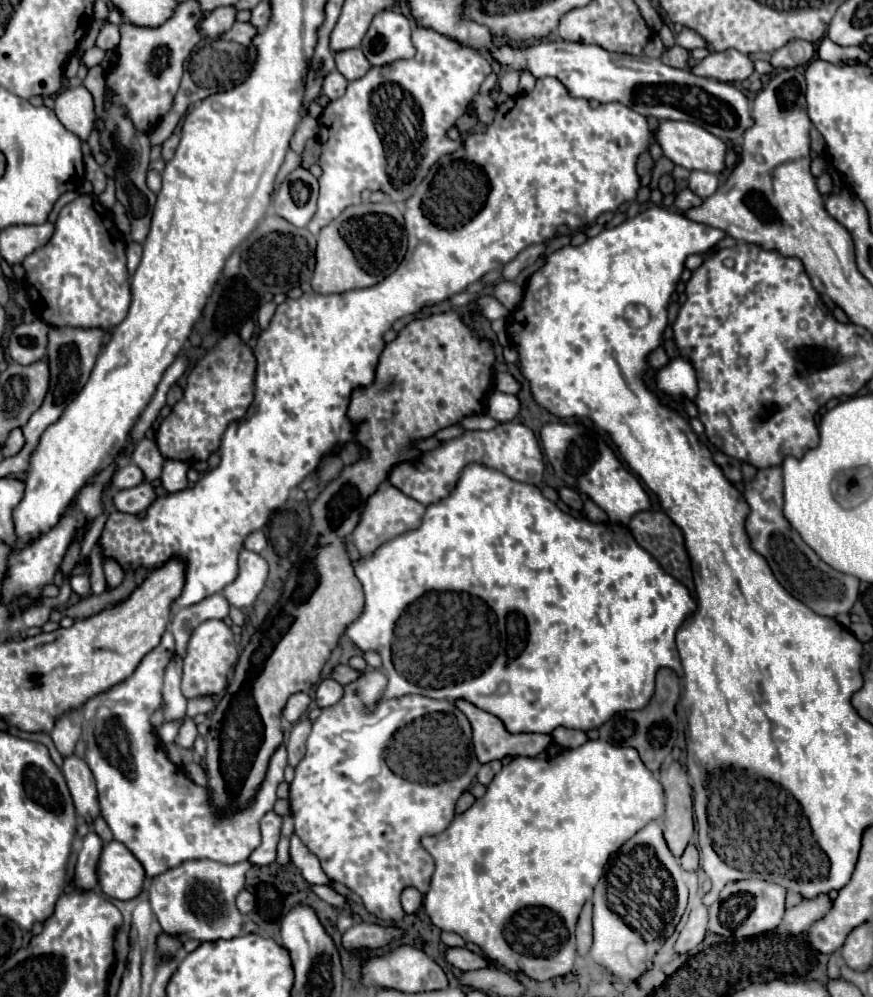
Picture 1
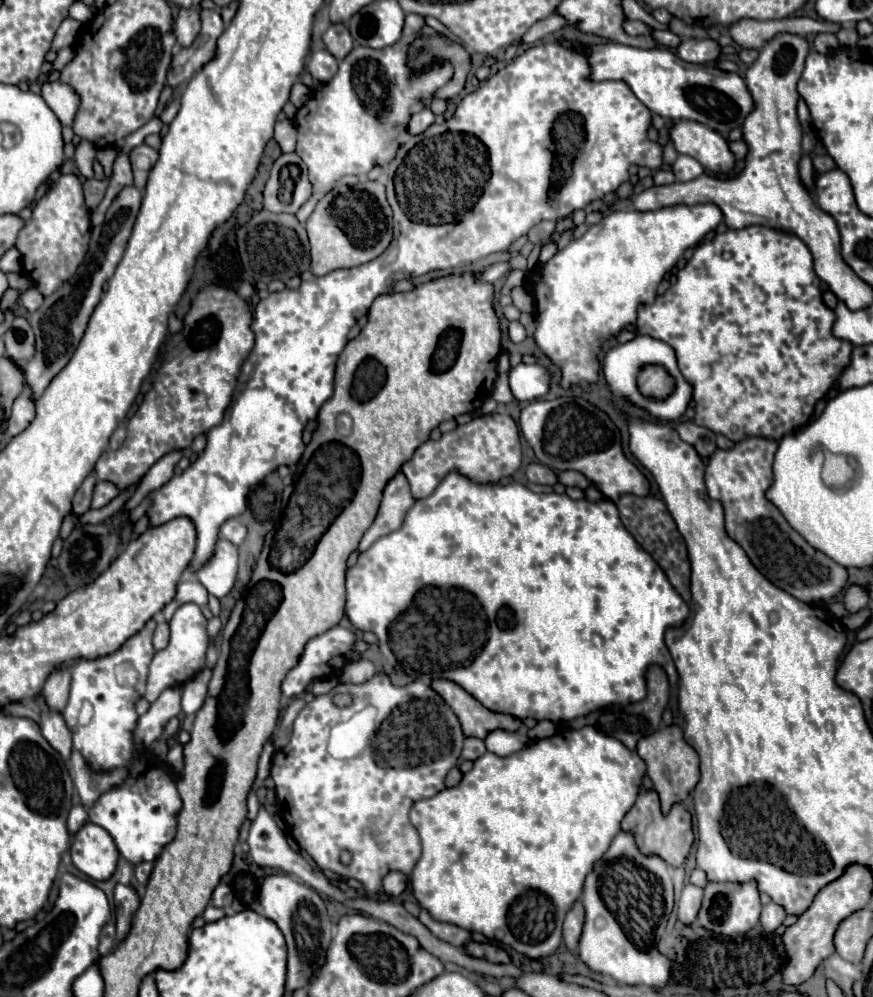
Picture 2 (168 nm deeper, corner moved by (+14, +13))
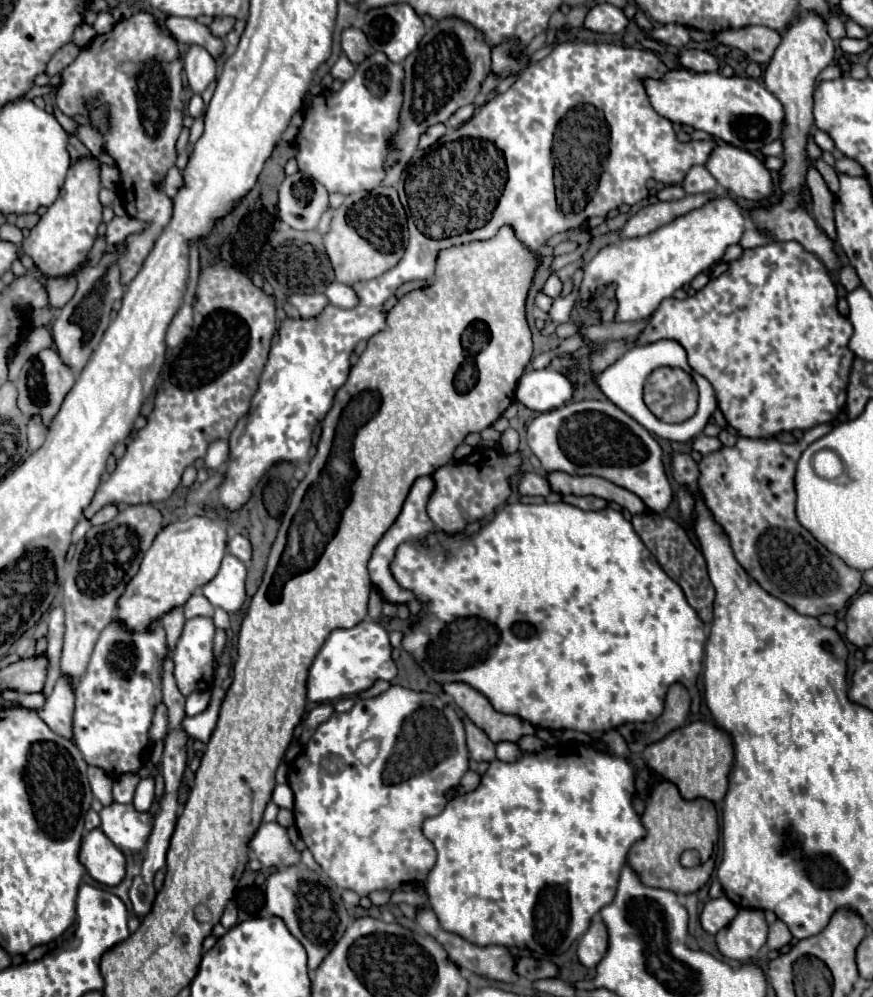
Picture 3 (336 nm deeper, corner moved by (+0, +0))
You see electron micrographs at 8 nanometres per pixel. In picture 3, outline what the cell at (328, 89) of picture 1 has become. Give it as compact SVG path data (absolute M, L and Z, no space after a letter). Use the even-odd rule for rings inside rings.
M340 55L340 59L334 63L334 67L330 69L330 75L338 81L348 81L354 75L354 65L348 61L346 55Z

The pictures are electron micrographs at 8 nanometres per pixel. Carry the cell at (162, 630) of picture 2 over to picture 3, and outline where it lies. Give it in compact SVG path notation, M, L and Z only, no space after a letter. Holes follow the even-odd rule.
M176 607L176 609L172 609L170 613L166 613L162 617L162 627L166 631L166 639L168 639L168 649L170 651L176 649L176 643L178 643L178 639L182 635L184 623L186 623L186 619L184 619L184 613L182 613L182 607Z

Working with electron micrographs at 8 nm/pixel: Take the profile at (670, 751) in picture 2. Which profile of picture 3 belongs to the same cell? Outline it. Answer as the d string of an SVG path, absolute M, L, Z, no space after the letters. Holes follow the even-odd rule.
M696 721L688 727L674 729L666 739L644 749L646 763L666 781L674 783L684 799L708 799L720 803L728 789L728 771L734 759L732 741L722 729Z

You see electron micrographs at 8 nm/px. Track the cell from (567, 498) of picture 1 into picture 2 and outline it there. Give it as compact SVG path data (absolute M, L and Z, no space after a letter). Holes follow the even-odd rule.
M538 462L526 466L526 478L528 478L530 482L534 482L534 484L550 484L550 486L552 486L552 484L558 482L556 474L554 474L548 466L538 464Z

